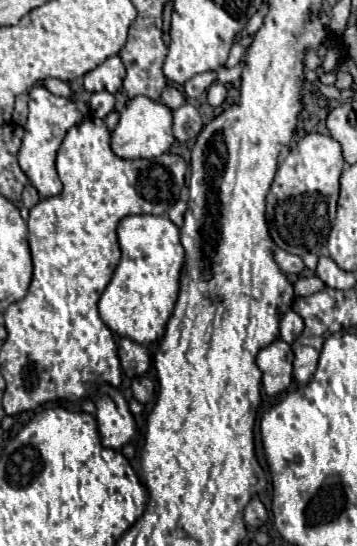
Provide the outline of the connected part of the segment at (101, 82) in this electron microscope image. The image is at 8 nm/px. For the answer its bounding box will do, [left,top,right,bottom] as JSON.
[85,56,125,94]

